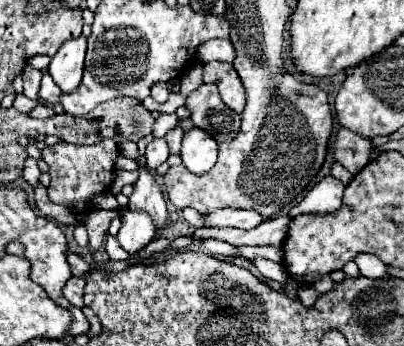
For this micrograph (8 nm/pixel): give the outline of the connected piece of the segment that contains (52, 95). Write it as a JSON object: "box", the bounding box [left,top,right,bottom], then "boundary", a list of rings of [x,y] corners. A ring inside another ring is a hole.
{"box":[40,74,62,106],"boundary":[[[44,74],[42,84],[40,84],[40,98],[54,106],[54,104],[60,102],[60,94],[62,94],[62,92],[60,92],[60,88],[54,84],[54,80],[52,80],[48,74]]]}

